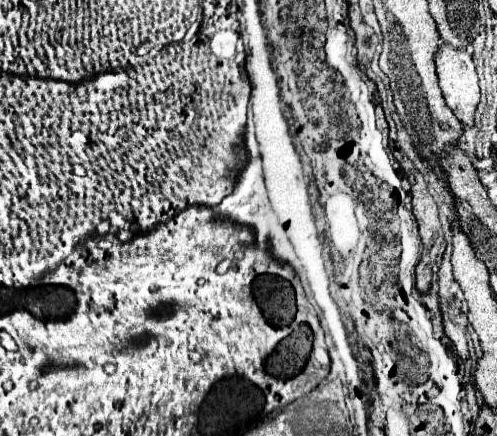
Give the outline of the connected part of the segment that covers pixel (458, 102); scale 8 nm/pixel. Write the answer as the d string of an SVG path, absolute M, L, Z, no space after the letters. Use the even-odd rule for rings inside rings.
M442 43L436 51L436 75L440 79L446 105L452 109L452 113L464 125L474 125L480 89L470 51L454 49L452 45Z

